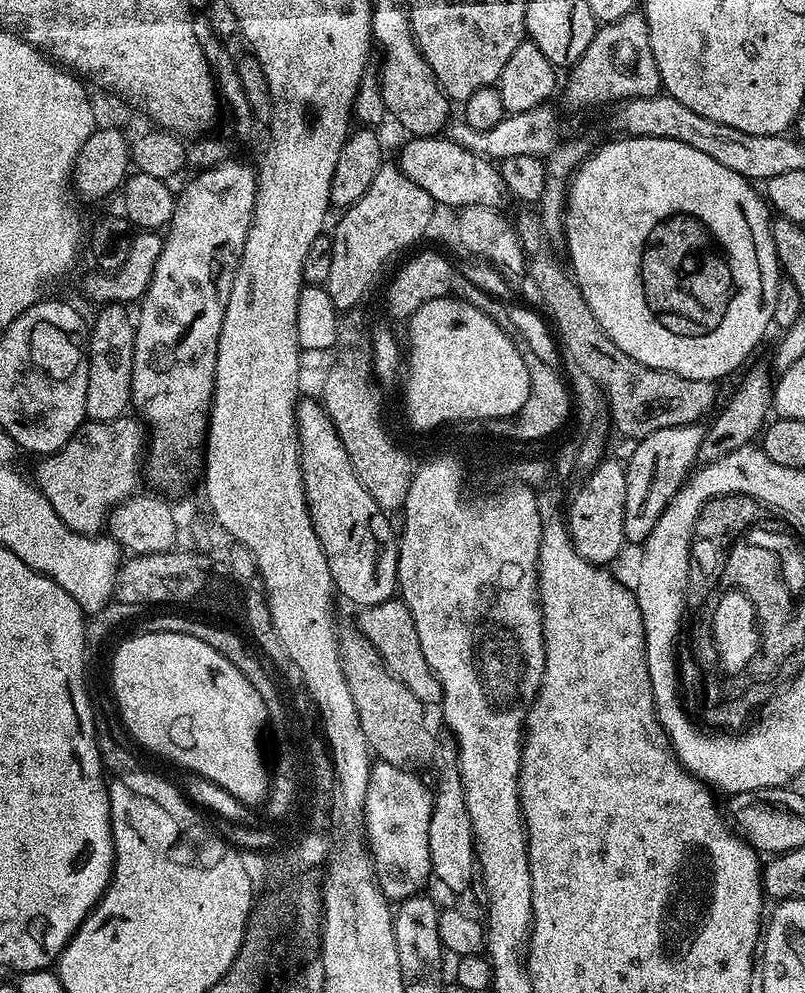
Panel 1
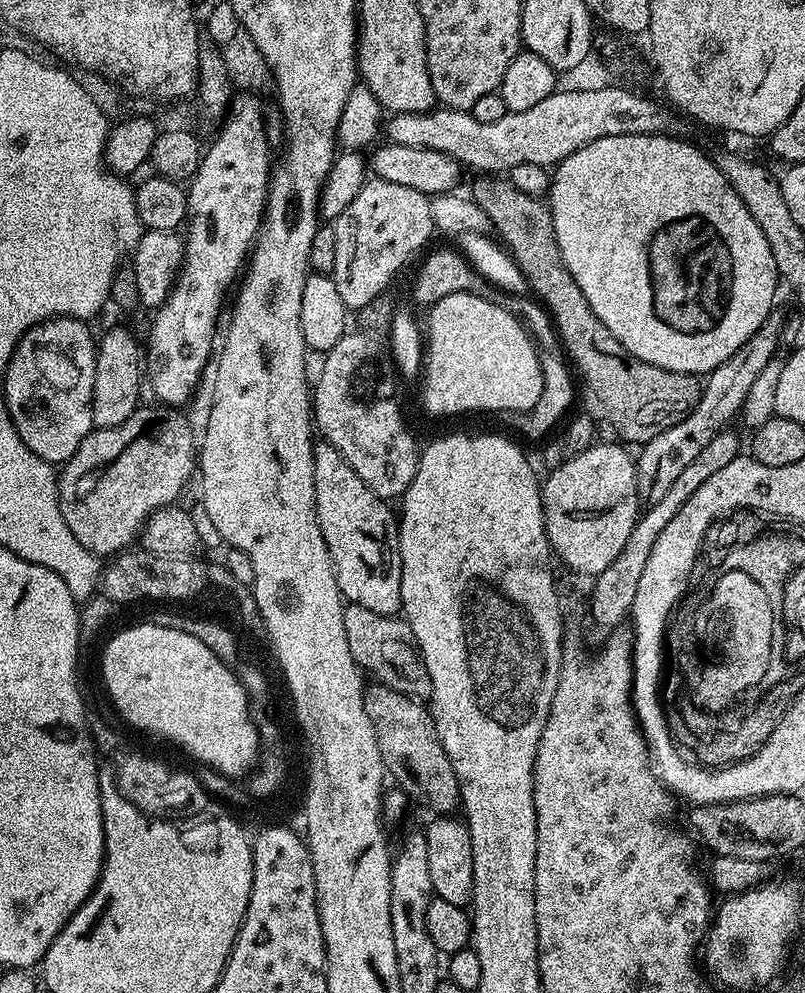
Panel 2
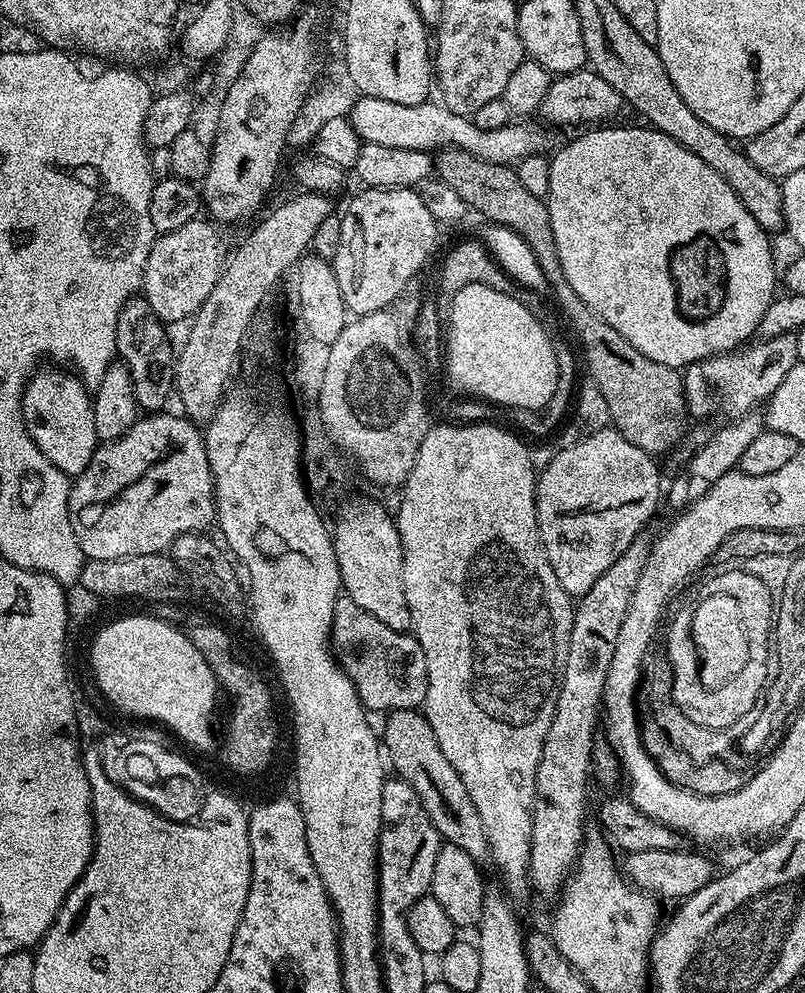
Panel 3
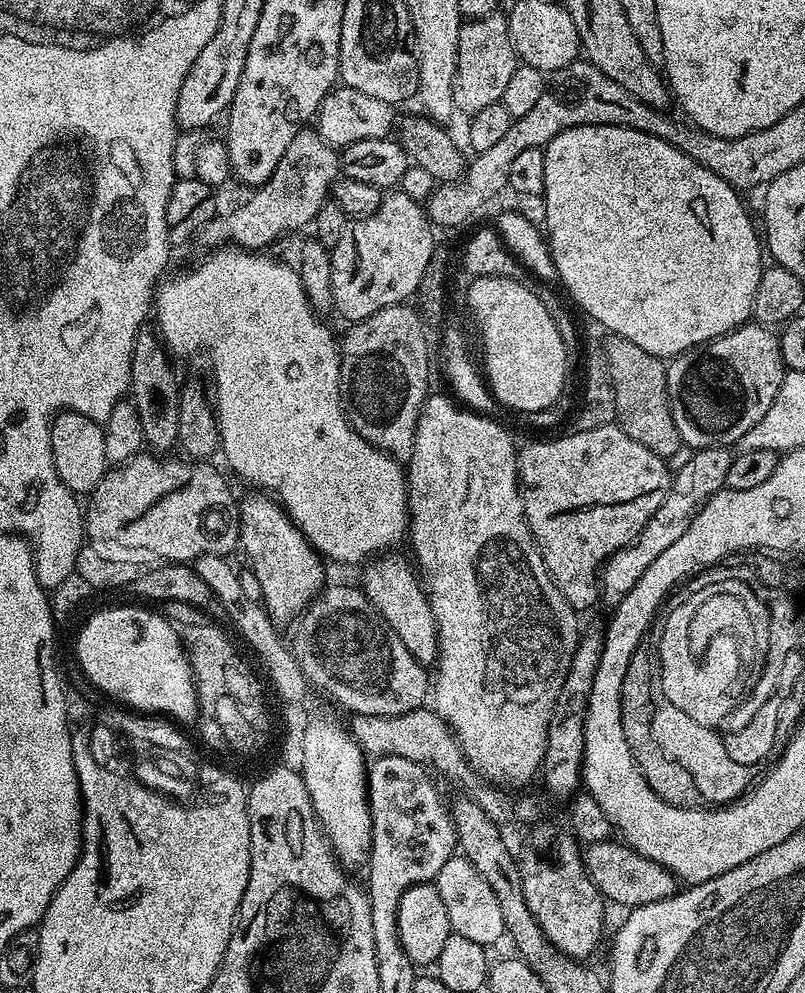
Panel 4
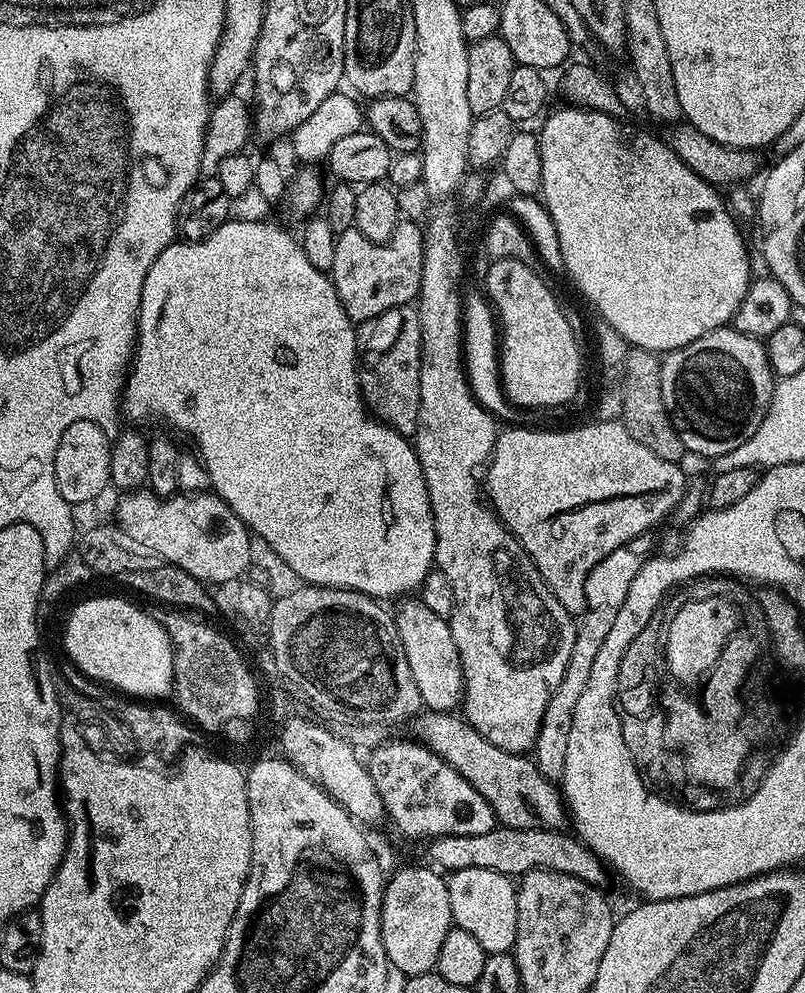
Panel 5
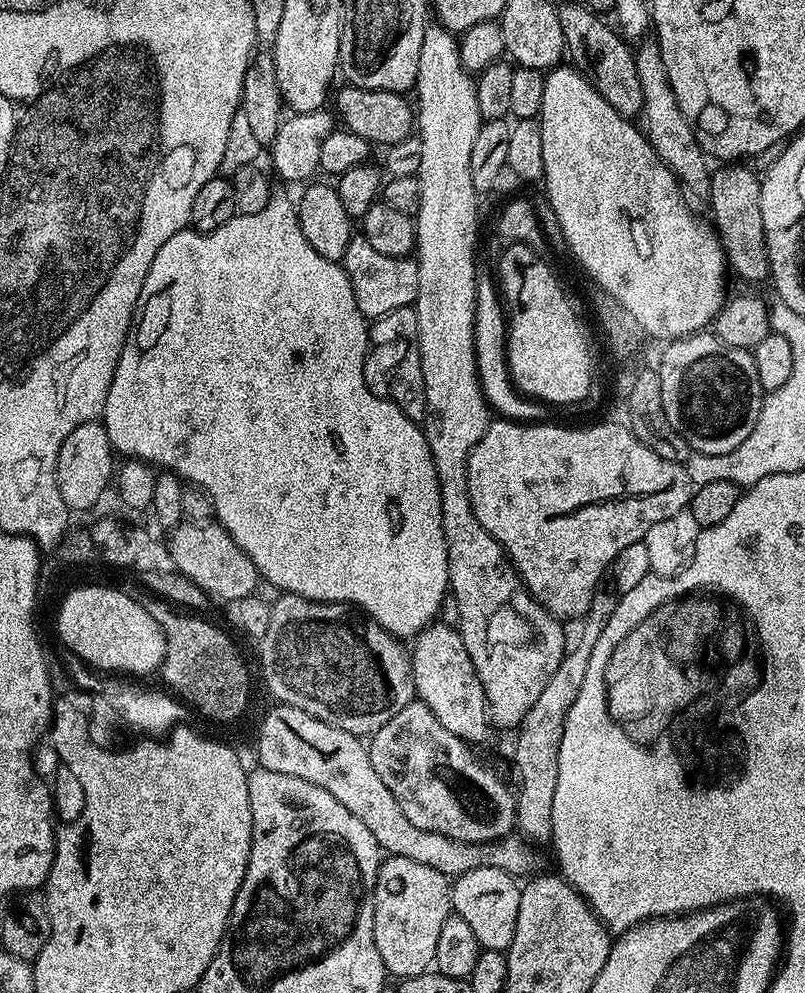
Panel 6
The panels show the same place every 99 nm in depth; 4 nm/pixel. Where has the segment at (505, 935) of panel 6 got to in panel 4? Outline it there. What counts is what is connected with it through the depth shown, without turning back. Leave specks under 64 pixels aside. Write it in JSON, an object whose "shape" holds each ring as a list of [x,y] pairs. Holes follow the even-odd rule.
{"shape":[[[454,854],[438,870],[434,881],[438,894],[442,894],[442,902],[446,906],[446,915],[450,917],[450,926],[453,932],[462,934],[462,938],[471,938],[485,946],[492,946],[499,936],[505,935],[502,920],[502,906],[498,906],[498,897],[490,888],[490,882],[474,870],[474,866],[462,854]]]}

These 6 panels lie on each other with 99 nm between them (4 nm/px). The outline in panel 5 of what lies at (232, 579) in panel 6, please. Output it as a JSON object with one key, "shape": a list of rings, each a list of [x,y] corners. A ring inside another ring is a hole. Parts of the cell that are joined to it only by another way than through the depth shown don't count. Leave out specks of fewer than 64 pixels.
{"shape":[[[132,490],[120,500],[116,520],[136,544],[149,548],[163,563],[181,567],[187,574],[206,582],[238,579],[248,572],[252,560],[253,537],[221,496],[211,491],[175,494],[160,499],[149,490]]]}

